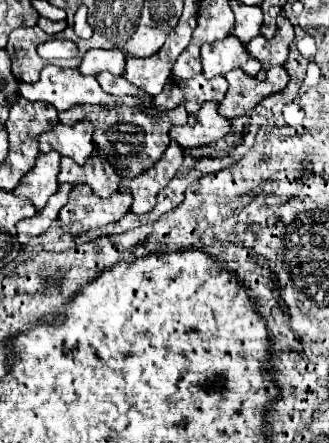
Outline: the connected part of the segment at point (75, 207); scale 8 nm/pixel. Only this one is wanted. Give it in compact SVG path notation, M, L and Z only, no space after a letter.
M86 186L86 196L72 190L68 204L60 212L62 228L70 232L86 232L106 226L122 218L132 203L133 196L130 193L116 192L108 200L102 200L92 194L90 186Z

